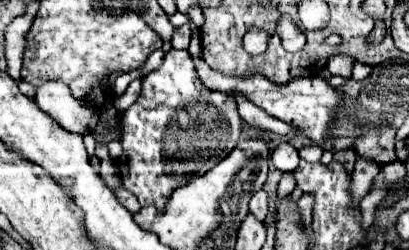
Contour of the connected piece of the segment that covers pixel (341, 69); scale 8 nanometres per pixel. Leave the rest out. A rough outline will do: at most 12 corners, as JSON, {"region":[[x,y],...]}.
{"region":[[335,55],[327,63],[331,75],[351,79],[353,59]]}

